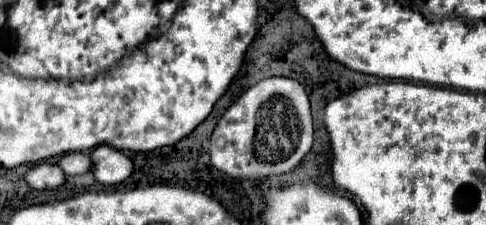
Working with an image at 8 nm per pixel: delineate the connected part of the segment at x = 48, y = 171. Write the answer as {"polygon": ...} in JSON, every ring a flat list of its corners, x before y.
{"polygon":[[41,163,35,165,27,175,25,175,27,183,33,189,57,189,59,185,65,183,65,173,61,171,59,165,51,165,51,163]]}

